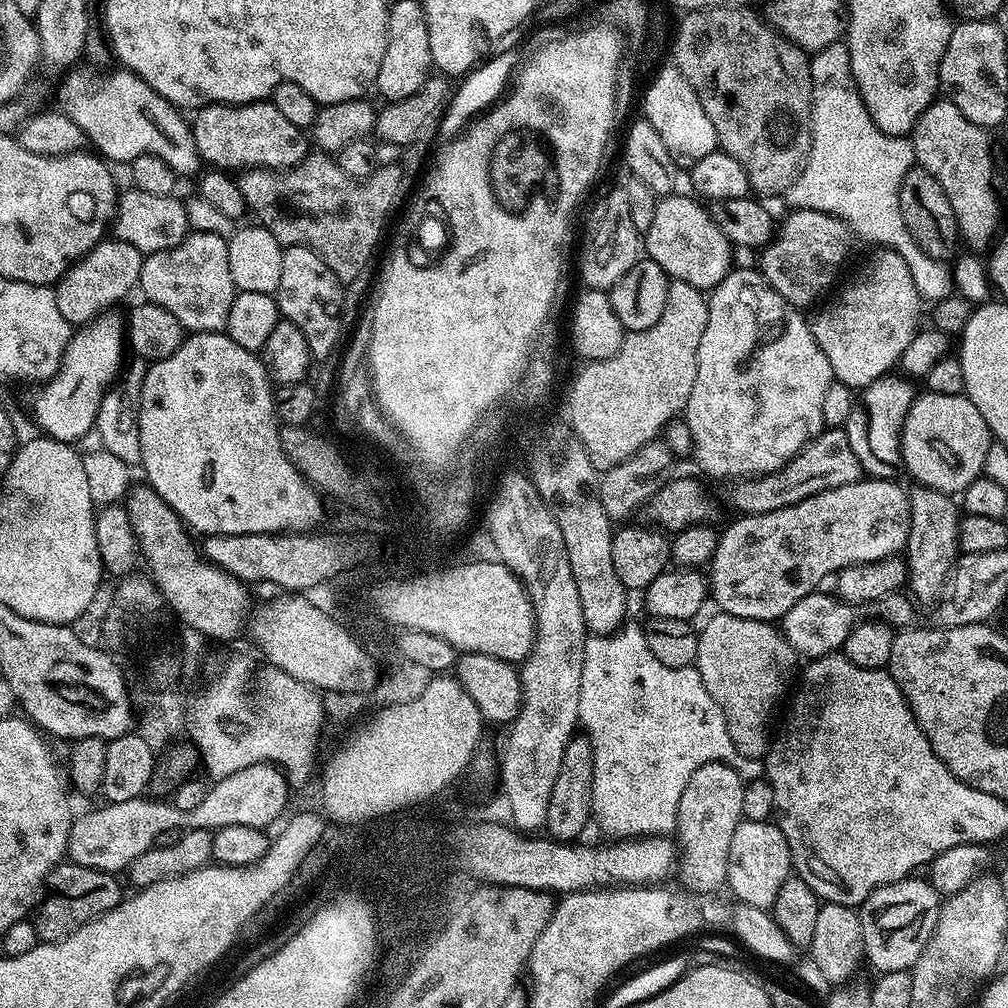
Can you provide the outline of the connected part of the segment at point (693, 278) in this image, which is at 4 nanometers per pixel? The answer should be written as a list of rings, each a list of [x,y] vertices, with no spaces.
[[[680,195],[661,196],[657,199],[654,219],[650,221],[647,232],[642,236],[643,251],[646,253],[647,259],[658,262],[658,266],[662,266],[664,273],[672,280],[681,280],[701,290],[717,288],[722,282],[722,278],[726,278],[729,272],[733,271],[734,245],[726,238],[726,234],[722,234],[722,230],[718,230],[711,211],[699,199],[693,198],[691,195],[688,195],[689,197]]]

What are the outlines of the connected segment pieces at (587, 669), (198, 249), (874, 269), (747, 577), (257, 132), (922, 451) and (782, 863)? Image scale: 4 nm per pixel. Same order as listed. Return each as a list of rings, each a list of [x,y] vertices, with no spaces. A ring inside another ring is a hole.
[[[625,623],[624,627],[612,632],[609,636],[589,635],[586,642],[586,654],[582,658],[582,686],[578,690],[578,724],[583,735],[592,741],[592,817],[596,826],[608,836],[617,839],[639,839],[641,836],[669,835],[676,827],[678,802],[682,798],[682,790],[686,790],[686,782],[690,782],[690,774],[707,764],[729,764],[746,782],[752,782],[765,775],[764,760],[747,760],[736,752],[734,742],[731,741],[730,731],[727,730],[727,720],[723,716],[718,703],[714,702],[706,686],[694,666],[686,668],[671,668],[666,662],[658,662],[654,658],[654,650],[650,650],[650,642],[646,642],[646,634],[638,623]]]
[[[192,232],[178,246],[170,250],[158,250],[147,253],[140,271],[139,291],[144,291],[143,299],[149,304],[162,306],[162,310],[170,310],[174,318],[189,333],[224,332],[228,327],[230,306],[236,297],[237,288],[230,274],[230,254],[228,240],[218,234]]]
[[[880,248],[873,252],[876,253],[861,266],[860,273],[840,293],[837,291],[831,297],[832,301],[829,299],[827,302],[821,303],[811,313],[813,316],[810,316],[814,342],[818,342],[818,346],[822,346],[822,354],[826,354],[826,362],[830,362],[833,377],[853,390],[863,390],[866,386],[870,386],[870,382],[889,375],[899,365],[902,350],[906,350],[906,346],[910,346],[910,338],[914,338],[921,327],[920,307],[922,307],[922,301],[914,286],[910,266],[906,266],[902,254],[889,248]]]
[[[861,478],[770,514],[737,515],[737,520],[720,532],[720,542],[710,561],[711,603],[716,603],[716,608],[726,615],[776,622],[794,602],[817,591],[828,575],[831,577],[852,564],[885,560],[887,556],[903,553],[910,534],[910,502],[908,492],[898,485],[896,480]]]
[[[270,102],[207,104],[193,116],[190,123],[194,146],[198,146],[201,161],[216,170],[287,170],[301,164],[310,151],[305,129],[294,126]]]
[[[925,391],[906,414],[900,435],[900,453],[904,459],[904,472],[916,479],[917,485],[939,492],[960,494],[984,470],[986,450],[994,443],[986,418],[978,414],[978,406],[961,394],[938,394]]]
[[[771,819],[741,820],[730,838],[730,862],[726,881],[726,888],[737,896],[735,899],[755,908],[771,909],[774,898],[778,898],[778,890],[782,890],[782,882],[786,882],[793,872],[790,846],[779,823]]]

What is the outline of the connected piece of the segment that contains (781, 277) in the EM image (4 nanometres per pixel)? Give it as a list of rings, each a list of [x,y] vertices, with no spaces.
[[[794,208],[787,214],[785,220],[779,221],[776,235],[759,253],[758,271],[788,304],[808,310],[825,299],[824,292],[833,291],[832,283],[839,278],[852,252],[854,234],[841,220],[818,210]]]

